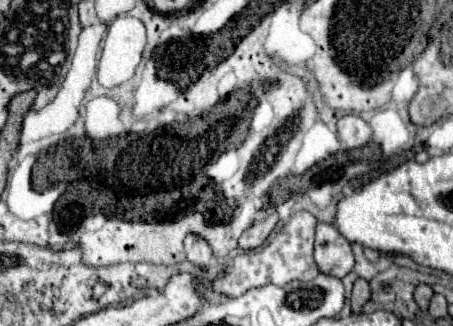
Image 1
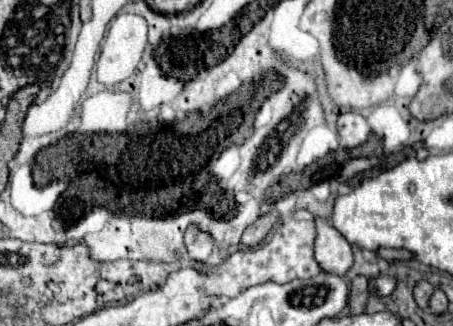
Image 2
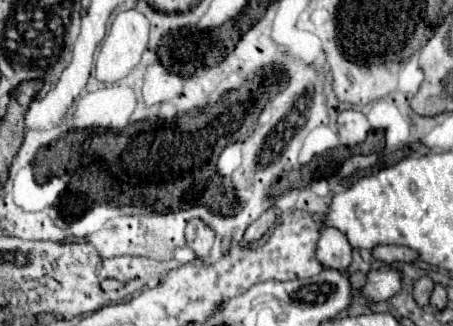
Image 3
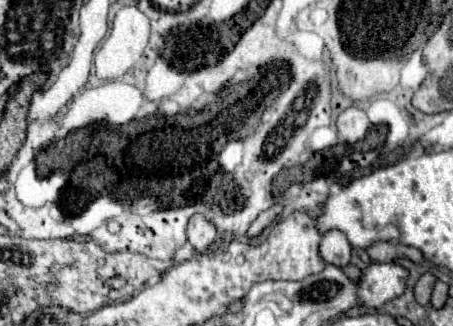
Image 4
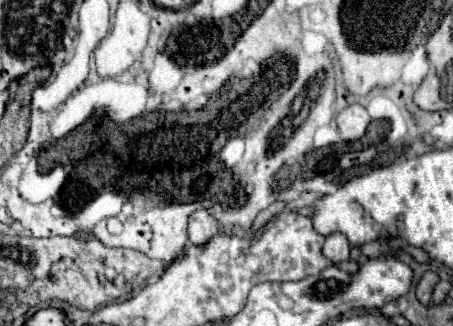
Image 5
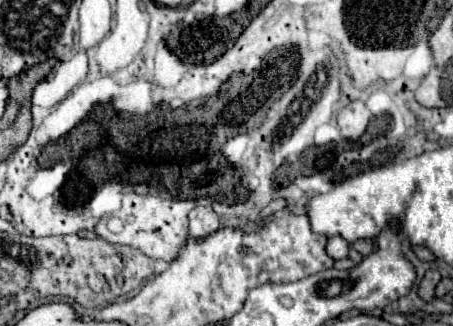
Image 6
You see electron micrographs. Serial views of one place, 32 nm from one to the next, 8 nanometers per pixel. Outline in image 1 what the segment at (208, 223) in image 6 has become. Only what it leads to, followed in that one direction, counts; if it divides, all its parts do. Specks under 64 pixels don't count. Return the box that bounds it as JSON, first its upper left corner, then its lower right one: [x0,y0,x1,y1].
[184,236,212,270]

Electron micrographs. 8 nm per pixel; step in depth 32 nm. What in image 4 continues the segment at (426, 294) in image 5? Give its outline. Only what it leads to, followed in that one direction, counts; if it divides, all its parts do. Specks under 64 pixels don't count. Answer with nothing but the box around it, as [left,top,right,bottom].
[414,272,436,306]

